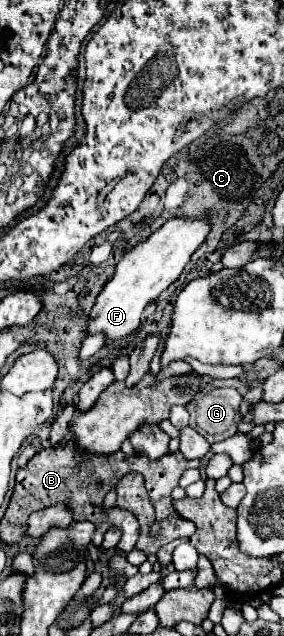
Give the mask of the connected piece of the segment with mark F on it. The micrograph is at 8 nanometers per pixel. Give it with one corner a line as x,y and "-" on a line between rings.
170,219
146,241
130,249
116,265
114,277
104,285
96,305
92,307
86,327
88,335
102,333
106,341
120,341
132,335
140,327
144,307
156,301
158,295
180,277
192,253
204,243
208,231
210,227
206,219

